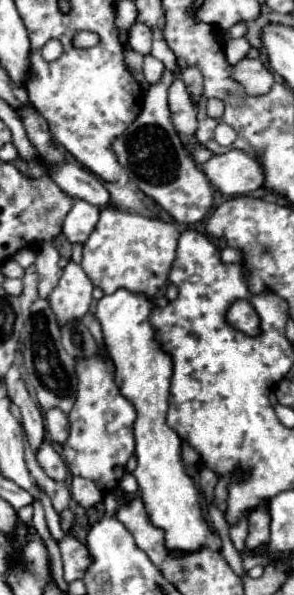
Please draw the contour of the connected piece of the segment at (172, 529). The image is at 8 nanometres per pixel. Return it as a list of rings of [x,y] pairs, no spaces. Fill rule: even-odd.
[[[119,289],[113,295],[105,295],[99,301],[95,313],[103,329],[107,353],[115,365],[115,375],[121,375],[121,395],[131,401],[137,411],[137,419],[133,425],[137,469],[133,471],[133,475],[139,481],[139,489],[143,493],[143,501],[153,525],[165,529],[165,543],[169,549],[221,549],[221,539],[209,529],[207,521],[201,515],[199,491],[193,485],[191,477],[185,473],[181,461],[181,439],[167,425],[167,401],[173,363],[171,357],[161,351],[159,343],[155,341],[155,331],[149,323],[151,307],[151,299]]]

